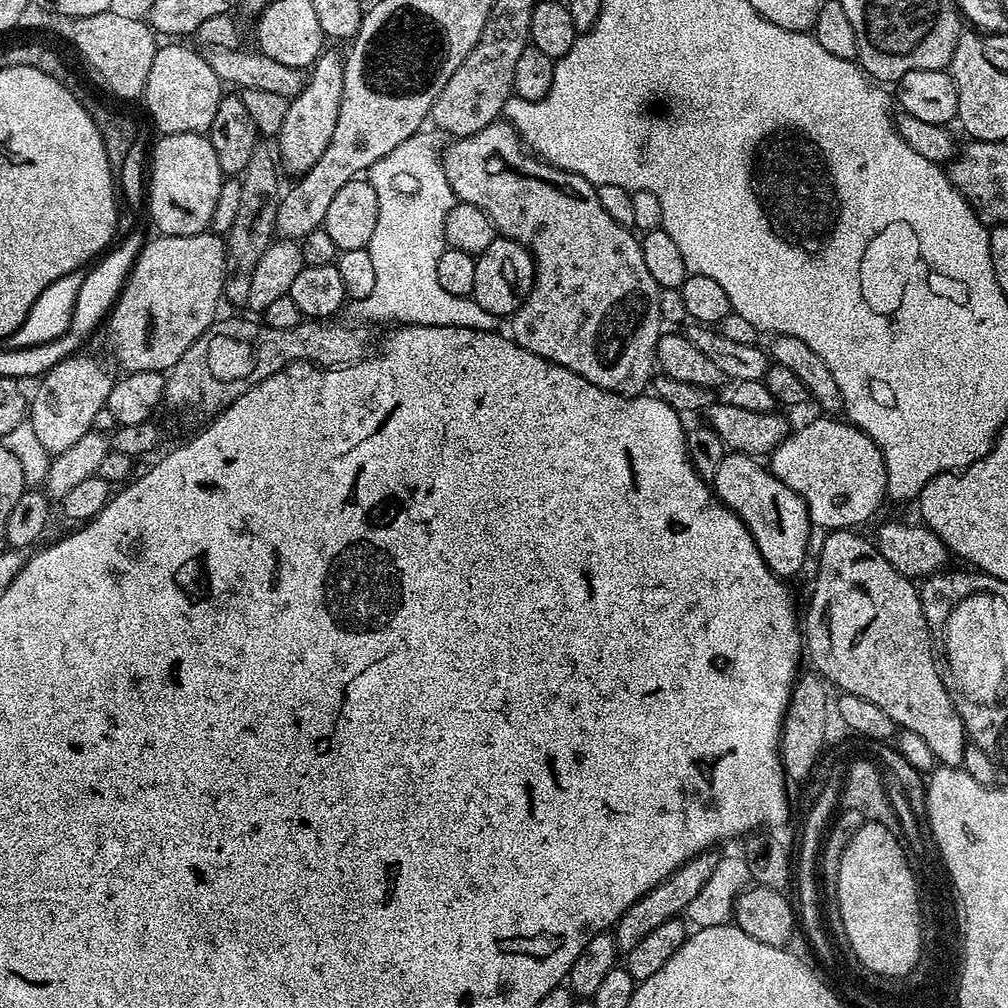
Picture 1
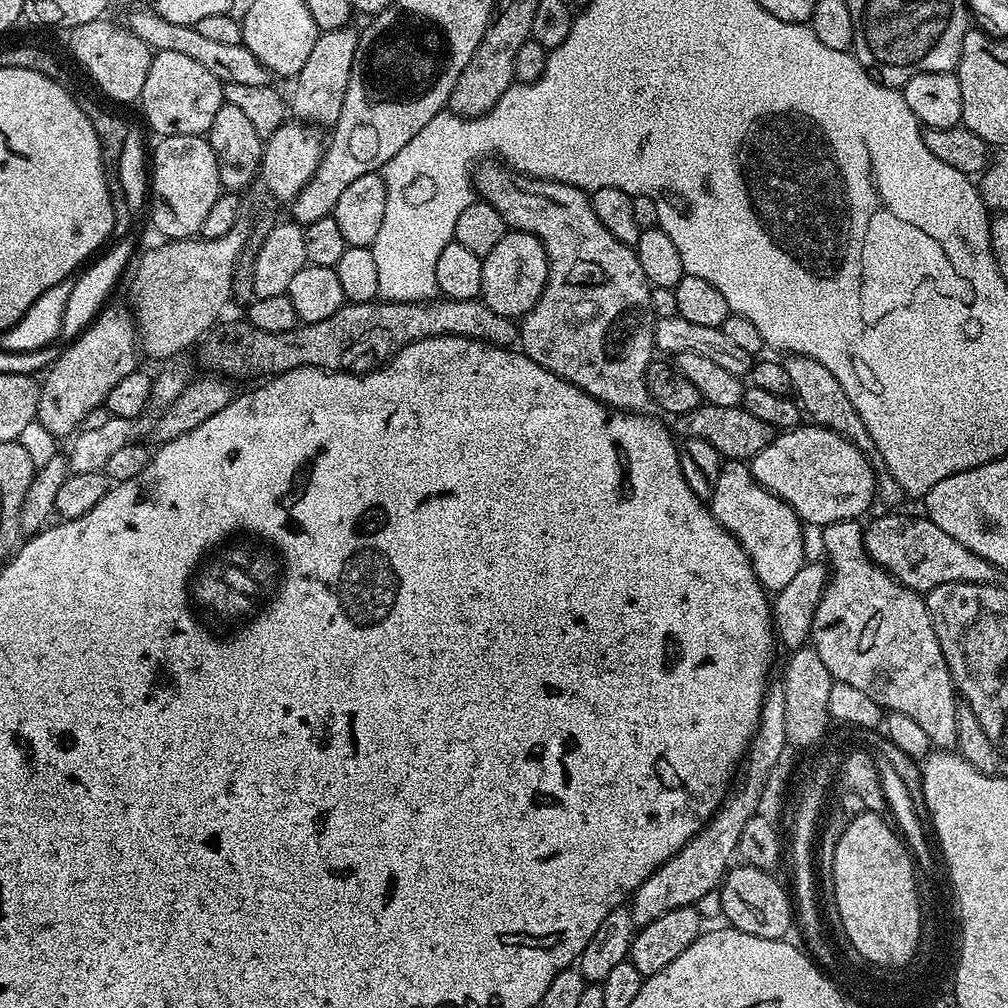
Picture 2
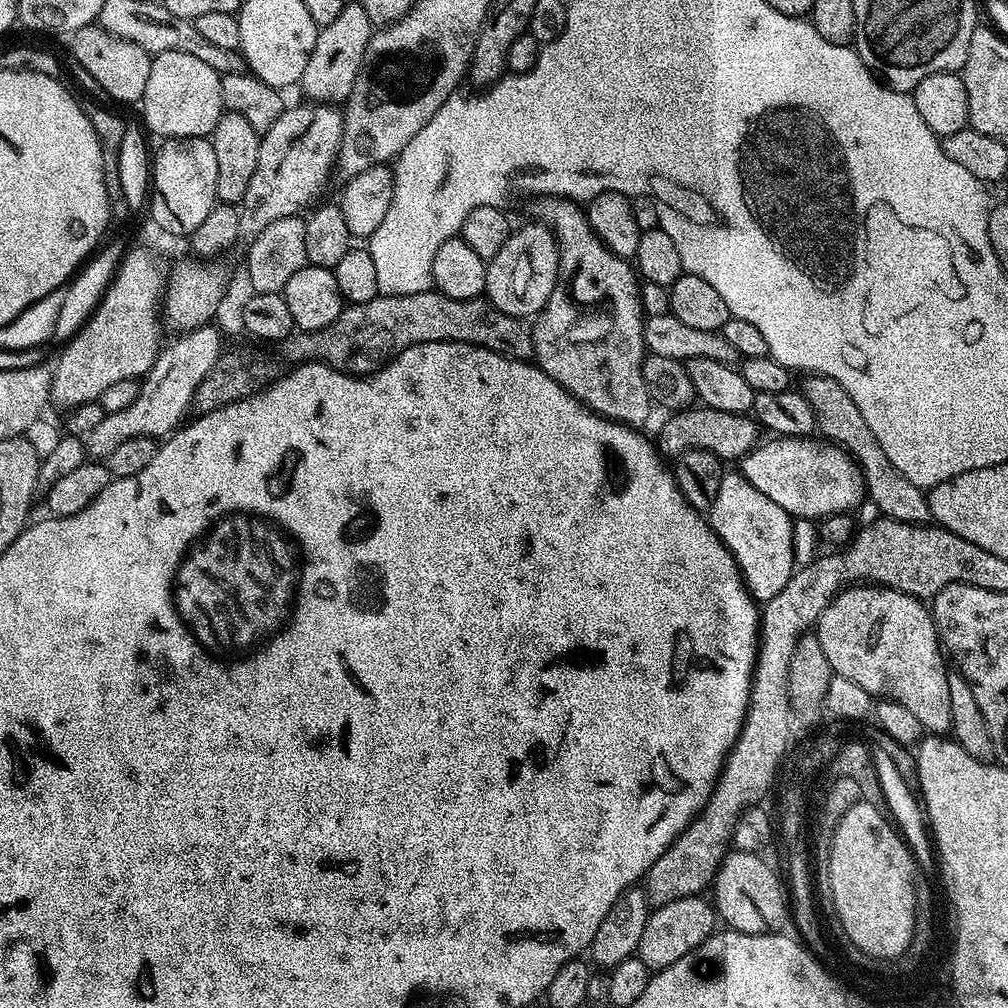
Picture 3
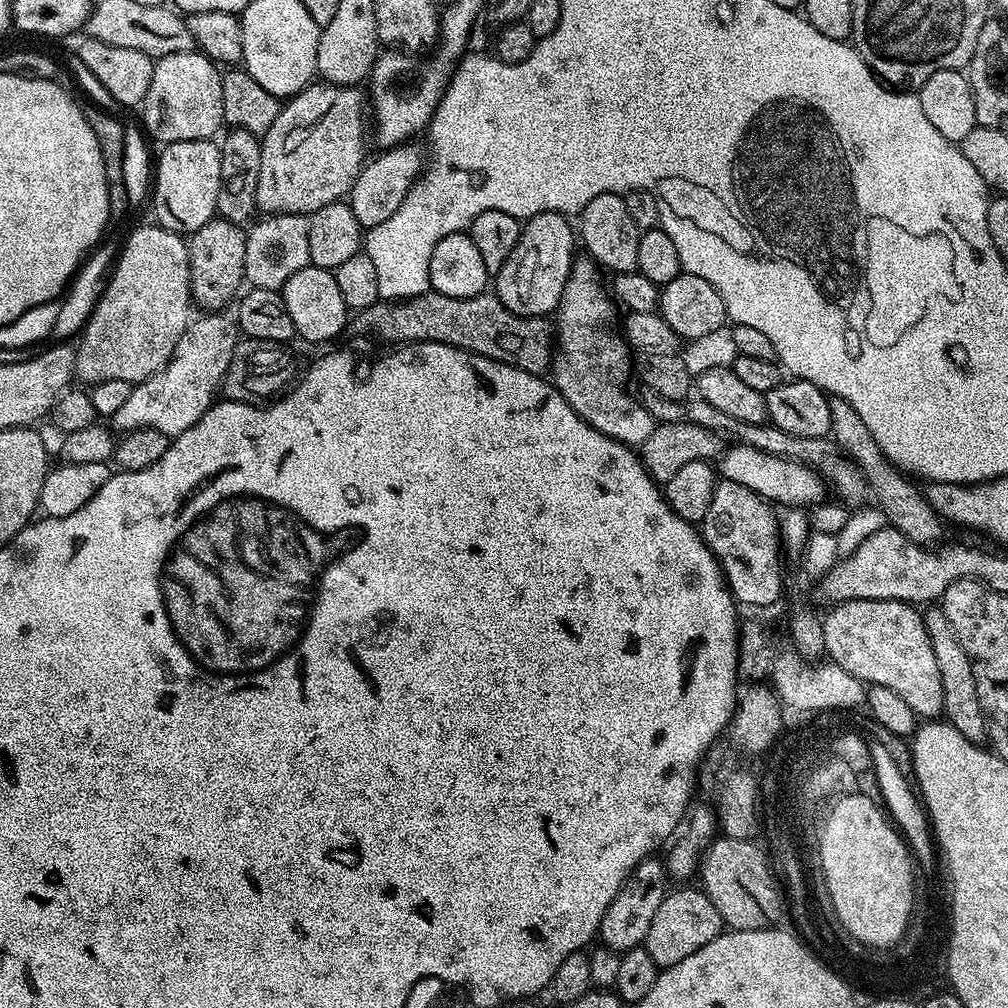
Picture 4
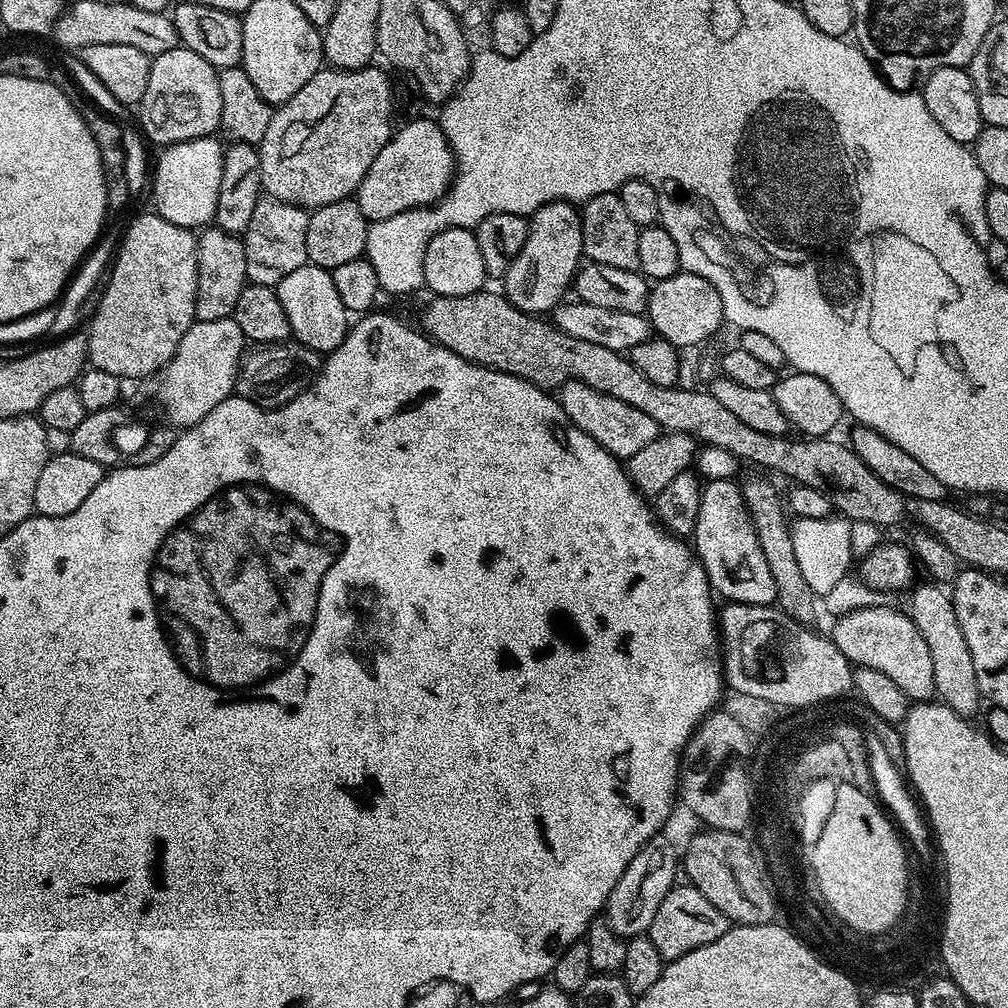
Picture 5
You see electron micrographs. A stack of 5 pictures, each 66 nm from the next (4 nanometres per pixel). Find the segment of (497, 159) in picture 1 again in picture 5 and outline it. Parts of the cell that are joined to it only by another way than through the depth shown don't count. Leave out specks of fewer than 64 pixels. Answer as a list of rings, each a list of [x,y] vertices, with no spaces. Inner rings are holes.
[[[569,380],[559,389],[558,399],[572,424],[590,434],[590,438],[594,438],[594,442],[601,444],[611,456],[627,458],[638,454],[646,442],[654,442],[654,438],[661,435],[660,425],[656,424],[654,418],[650,418],[650,414],[610,394],[594,390],[581,380]]]

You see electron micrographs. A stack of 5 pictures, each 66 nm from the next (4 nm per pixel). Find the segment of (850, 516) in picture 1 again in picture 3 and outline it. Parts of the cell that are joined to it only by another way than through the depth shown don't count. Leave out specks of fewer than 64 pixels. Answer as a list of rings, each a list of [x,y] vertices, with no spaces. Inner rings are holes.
[[[782,436],[768,439],[744,455],[738,470],[750,486],[762,490],[766,498],[782,506],[789,516],[819,522],[839,512],[851,513],[852,508],[859,506],[860,499],[865,499],[860,467],[843,448],[820,438]]]

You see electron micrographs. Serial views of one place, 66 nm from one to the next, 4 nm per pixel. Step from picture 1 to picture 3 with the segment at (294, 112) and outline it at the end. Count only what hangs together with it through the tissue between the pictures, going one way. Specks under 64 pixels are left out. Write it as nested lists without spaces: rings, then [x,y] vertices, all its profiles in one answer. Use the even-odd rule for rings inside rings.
[[[345,3],[342,14],[338,14],[330,26],[317,31],[314,50],[310,50],[310,62],[306,62],[306,70],[302,70],[299,91],[304,91],[309,101],[318,104],[343,105],[354,90],[354,82],[373,31],[373,22],[360,3]]]

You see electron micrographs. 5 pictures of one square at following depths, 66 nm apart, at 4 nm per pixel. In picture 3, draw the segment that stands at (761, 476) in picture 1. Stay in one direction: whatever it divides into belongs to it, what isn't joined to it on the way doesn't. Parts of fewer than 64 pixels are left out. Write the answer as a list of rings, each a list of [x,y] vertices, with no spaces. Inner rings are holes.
[[[725,471],[713,505],[706,511],[706,519],[714,534],[718,534],[718,538],[736,559],[740,576],[753,600],[763,602],[774,598],[774,594],[778,594],[778,590],[790,582],[798,564],[796,540],[792,537],[793,517],[782,510],[782,506],[766,498],[762,490],[750,486],[750,482],[746,482],[739,471]]]

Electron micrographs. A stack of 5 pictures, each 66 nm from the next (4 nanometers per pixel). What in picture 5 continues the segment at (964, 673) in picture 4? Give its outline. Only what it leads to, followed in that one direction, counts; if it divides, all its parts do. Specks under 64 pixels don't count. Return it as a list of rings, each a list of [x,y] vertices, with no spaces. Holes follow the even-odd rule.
[[[917,583],[911,589],[910,615],[914,626],[918,626],[918,634],[922,634],[926,646],[930,646],[935,695],[939,703],[950,706],[950,710],[954,710],[958,715],[975,717],[975,712],[982,708],[982,701],[978,690],[978,674],[974,674],[974,658],[970,658],[970,646],[966,646],[966,638],[962,638],[962,630],[954,614],[951,595],[939,583],[927,583]]]

